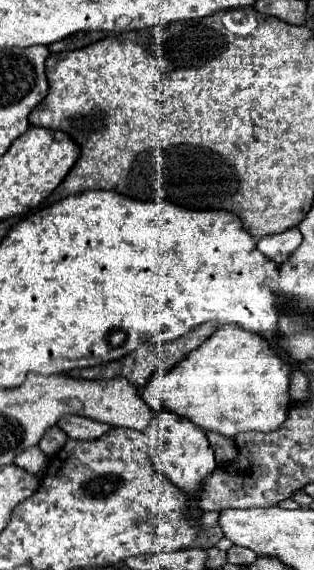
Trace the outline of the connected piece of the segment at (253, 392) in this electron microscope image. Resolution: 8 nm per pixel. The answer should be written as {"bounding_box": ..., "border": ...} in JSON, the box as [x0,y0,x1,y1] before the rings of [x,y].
{"bounding_box":[142,324,290,436],"border":[[[222,324],[218,330],[196,350],[192,350],[182,362],[178,362],[166,376],[156,378],[152,376],[152,382],[144,388],[142,396],[144,400],[158,410],[158,398],[162,400],[162,408],[176,412],[190,422],[194,422],[198,428],[220,432],[224,436],[234,436],[238,432],[274,432],[280,428],[288,414],[290,406],[290,366],[280,358],[274,344],[270,344],[262,334],[246,332],[244,328],[236,324]]]}

